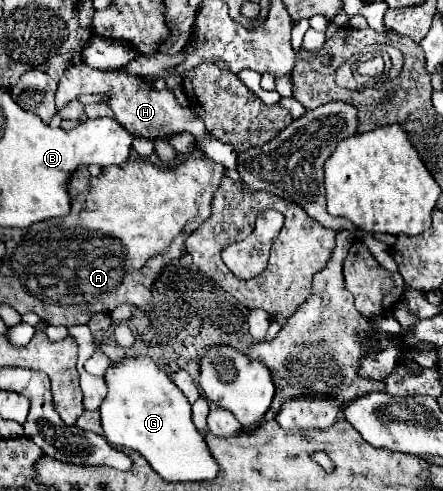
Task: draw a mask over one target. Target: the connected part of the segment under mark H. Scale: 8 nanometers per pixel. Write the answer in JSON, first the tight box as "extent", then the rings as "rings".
{"extent":[56,62,236,170],"rings":[[[86,62],[76,64],[70,68],[58,82],[56,90],[56,108],[64,108],[70,100],[78,98],[80,94],[100,94],[100,96],[110,96],[108,106],[114,112],[114,118],[134,136],[148,138],[148,140],[158,140],[158,138],[170,138],[178,132],[190,132],[200,146],[204,148],[204,154],[212,158],[214,162],[222,164],[228,170],[236,168],[236,150],[228,144],[222,144],[218,140],[212,140],[204,128],[204,122],[194,116],[190,108],[182,108],[176,104],[176,98],[170,90],[156,90],[152,84],[146,84],[144,78],[128,74],[126,70],[96,70],[90,68]]]}

